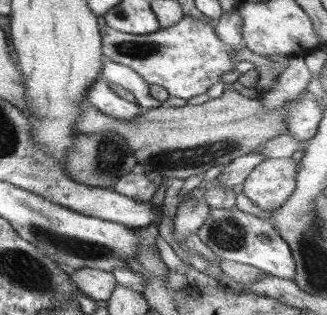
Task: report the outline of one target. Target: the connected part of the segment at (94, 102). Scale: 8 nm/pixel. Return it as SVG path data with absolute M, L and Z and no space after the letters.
M101 77L91 82L91 86L85 92L85 100L101 114L107 114L109 118L119 118L119 120L131 120L142 110L137 104L119 98Z

